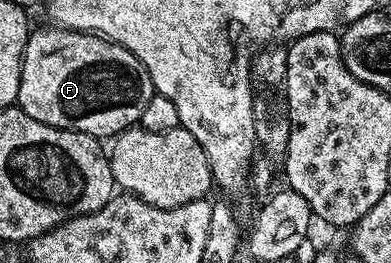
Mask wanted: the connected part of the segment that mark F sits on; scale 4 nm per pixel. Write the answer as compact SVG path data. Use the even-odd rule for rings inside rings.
M35 28L30 34L22 56L17 108L32 115L32 119L40 119L40 123L80 131L99 139L113 139L125 129L137 126L144 115L144 107L148 107L155 94L154 84L144 63L140 63L132 51L104 37L80 33L76 29L49 28Z

